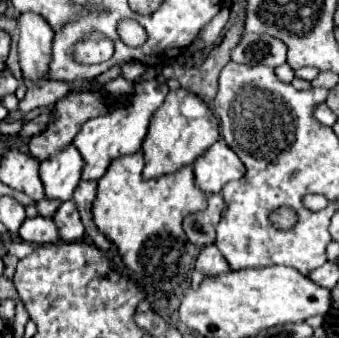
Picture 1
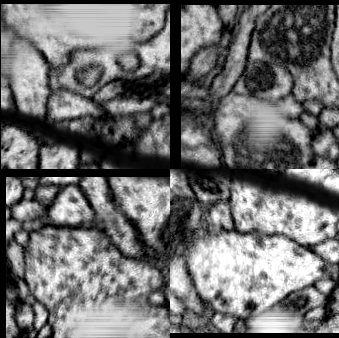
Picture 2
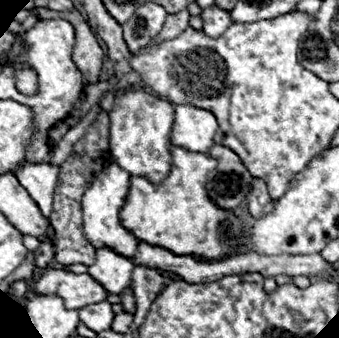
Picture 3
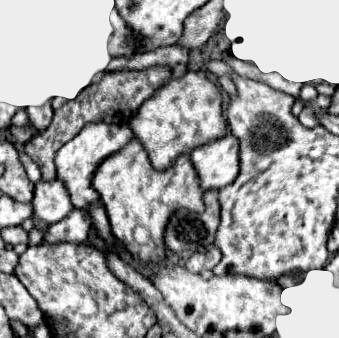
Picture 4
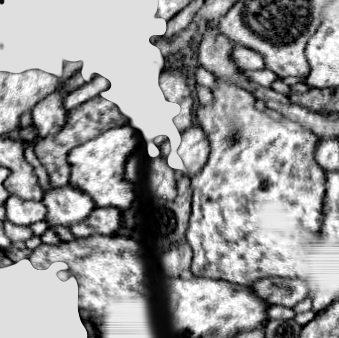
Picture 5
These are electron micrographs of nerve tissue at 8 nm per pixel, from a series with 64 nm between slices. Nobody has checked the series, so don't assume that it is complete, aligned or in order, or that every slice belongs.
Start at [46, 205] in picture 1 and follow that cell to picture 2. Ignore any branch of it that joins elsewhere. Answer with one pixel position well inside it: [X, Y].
[45, 194]

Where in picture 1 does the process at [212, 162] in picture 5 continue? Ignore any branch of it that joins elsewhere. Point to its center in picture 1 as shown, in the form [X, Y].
[272, 127]

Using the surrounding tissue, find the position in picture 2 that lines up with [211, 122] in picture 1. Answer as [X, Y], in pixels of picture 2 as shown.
[210, 151]

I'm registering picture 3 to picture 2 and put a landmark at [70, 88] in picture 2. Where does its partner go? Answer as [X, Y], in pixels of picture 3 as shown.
[33, 170]

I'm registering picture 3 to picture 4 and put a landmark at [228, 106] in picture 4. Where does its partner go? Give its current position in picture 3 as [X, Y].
[156, 88]

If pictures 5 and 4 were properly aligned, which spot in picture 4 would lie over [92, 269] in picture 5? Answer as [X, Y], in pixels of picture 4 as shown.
[68, 273]

